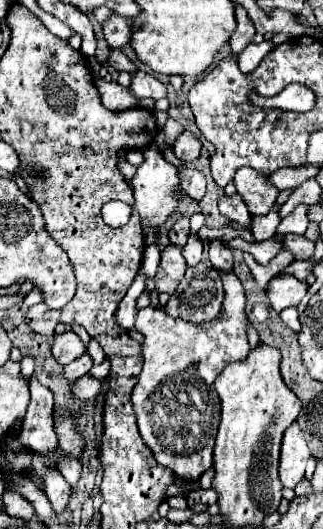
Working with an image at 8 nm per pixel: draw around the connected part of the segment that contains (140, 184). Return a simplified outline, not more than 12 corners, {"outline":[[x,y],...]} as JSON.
{"outline":[[154,143],[130,185],[144,245],[178,207],[176,167]]}

